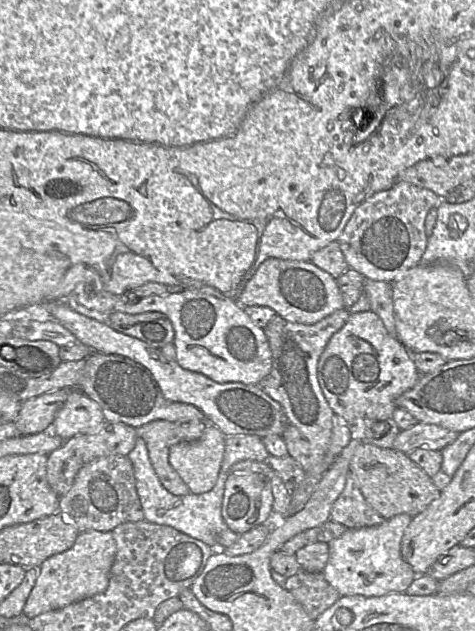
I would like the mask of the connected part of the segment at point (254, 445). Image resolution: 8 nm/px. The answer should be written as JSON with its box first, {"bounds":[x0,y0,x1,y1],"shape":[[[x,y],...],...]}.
{"bounds":[221,434,268,473],"shape":[[[239,434],[225,438],[225,451],[221,472],[230,473],[231,467],[243,460],[264,462],[268,458],[262,439],[255,435]]]}

